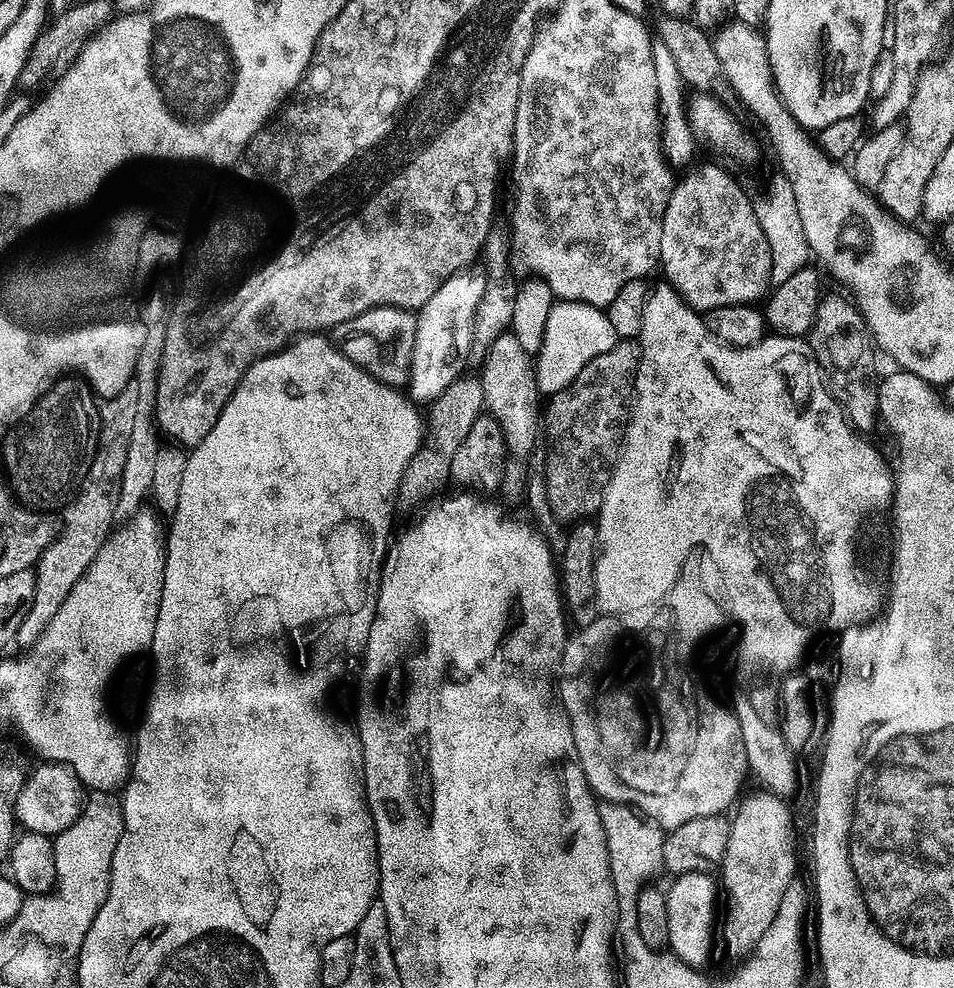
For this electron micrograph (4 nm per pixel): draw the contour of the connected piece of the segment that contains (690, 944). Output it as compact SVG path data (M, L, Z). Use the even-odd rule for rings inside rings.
M697 870L695 872L691 872L690 874L686 874L685 876L678 876L675 877L671 881L673 884L669 886L669 888L666 888L666 895L668 898L668 901L666 902L666 914L668 915L668 921L670 922L670 938L668 939L668 948L670 949L671 955L675 957L677 960L681 960L684 964L689 964L691 968L695 968L697 970L703 969L705 966L704 963L708 960L708 955L712 952L712 927L717 927L718 924L718 914L716 918L716 888L718 892L718 884L716 881L716 884L714 881L711 880L710 877L707 876L706 873L703 872L703 870Z

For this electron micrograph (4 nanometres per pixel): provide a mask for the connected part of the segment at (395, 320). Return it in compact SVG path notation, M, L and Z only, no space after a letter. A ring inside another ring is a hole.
M375 308L358 318L342 322L331 333L330 339L336 349L354 366L366 370L378 382L392 388L403 389L408 383L408 372L412 369L412 351L416 333L415 315L407 308Z

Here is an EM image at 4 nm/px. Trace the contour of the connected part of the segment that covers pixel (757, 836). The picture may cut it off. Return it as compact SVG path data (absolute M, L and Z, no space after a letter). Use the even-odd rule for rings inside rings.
M759 791L753 796L745 795L739 801L735 809L736 816L731 817L730 842L726 842L722 861L722 888L728 891L732 899L732 909L722 918L724 944L730 955L739 958L752 953L762 934L770 930L770 922L774 922L774 914L778 914L782 894L786 894L786 886L790 886L797 875L796 848L792 845L792 816L787 808L789 805L773 792Z

